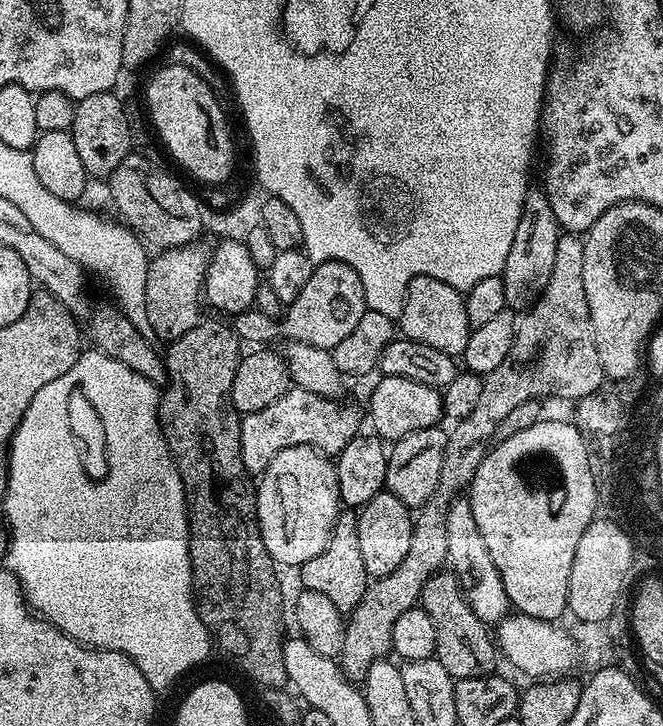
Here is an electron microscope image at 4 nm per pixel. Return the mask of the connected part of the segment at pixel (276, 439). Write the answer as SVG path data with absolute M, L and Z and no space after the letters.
M292 386L270 406L245 415L240 421L240 449L242 462L249 473L263 473L264 467L279 452L299 444L309 444L329 458L339 456L346 442L353 440L361 431L359 414L340 402L339 399Z

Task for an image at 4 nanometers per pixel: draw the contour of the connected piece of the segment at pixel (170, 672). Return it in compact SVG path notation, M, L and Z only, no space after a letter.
M85 351L74 362L74 366L70 366L70 370L62 374L62 378L46 382L46 386L42 386L42 390L34 394L9 443L8 485L6 494L2 497L5 516L3 519L8 526L9 538L6 568L18 578L28 607L41 620L47 620L79 644L105 652L117 652L130 658L134 666L142 670L146 682L150 682L152 689L161 690L160 688L170 687L183 672L190 671L195 664L202 663L207 658L208 651L213 651L214 648L202 618L196 613L196 601L192 595L186 490L182 486L182 478L164 440L164 431L160 429L160 392L157 385L142 378L142 374L134 374L130 366L122 366L122 362L110 358L104 352L92 351Z

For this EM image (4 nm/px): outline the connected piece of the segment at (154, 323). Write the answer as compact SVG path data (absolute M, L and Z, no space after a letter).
M193 242L181 248L166 248L157 251L149 259L146 270L146 318L151 335L157 341L177 340L202 319L200 304L202 308L202 289L210 248L209 245L200 243Z

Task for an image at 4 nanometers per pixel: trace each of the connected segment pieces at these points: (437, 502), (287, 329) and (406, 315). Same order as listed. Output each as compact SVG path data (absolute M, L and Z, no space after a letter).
M576 234L561 235L558 242L558 254L554 254L554 270L550 274L550 282L546 282L546 290L537 298L535 304L519 317L514 342L510 346L510 354L506 354L506 358L502 358L502 363L484 376L482 394L478 397L474 411L466 414L466 418L457 420L451 425L446 450L442 456L442 470L438 477L437 488L434 490L433 496L419 507L412 522L410 551L406 553L406 558L402 558L398 570L394 570L394 574L375 577L369 583L366 594L362 594L362 602L358 602L358 606L351 609L350 615L347 617L338 663L349 680L363 681L370 666L374 666L374 662L385 659L392 652L394 622L398 622L398 614L406 614L406 610L417 607L420 603L422 586L426 586L428 579L448 564L446 516L453 500L457 499L471 485L482 458L496 440L498 425L506 418L506 414L510 414L510 410L522 406L522 402L543 401L543 396L553 396L556 400L575 402L586 398L586 394L594 394L594 390L598 390L606 383L602 370L602 358L598 358L598 346L594 342L594 326L590 322L586 282L582 278L582 265L585 263L583 239Z
M327 260L313 267L310 279L306 286L302 286L298 298L287 305L282 316L282 332L288 340L331 350L342 342L342 338L350 338L354 326L362 322L362 314L366 311L369 307L362 290L362 278L358 278L350 266L337 260Z
M414 277L404 292L402 314L398 318L399 335L406 340L434 346L434 350L442 350L442 354L450 354L454 358L463 357L466 342L473 330L466 318L464 297L465 293L446 282L438 282L438 278Z

